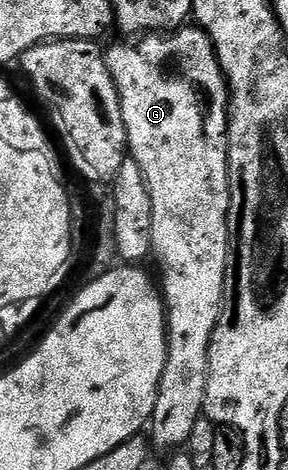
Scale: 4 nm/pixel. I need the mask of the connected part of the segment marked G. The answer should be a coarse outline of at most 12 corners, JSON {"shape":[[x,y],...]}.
{"shape":[[198,26],[106,49],[153,198],[166,454],[229,292],[229,89]]}

